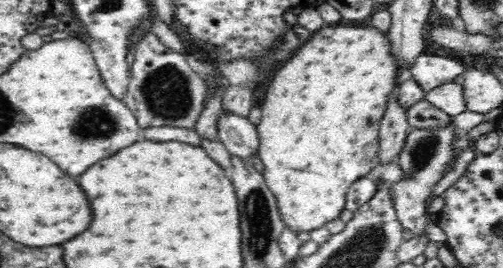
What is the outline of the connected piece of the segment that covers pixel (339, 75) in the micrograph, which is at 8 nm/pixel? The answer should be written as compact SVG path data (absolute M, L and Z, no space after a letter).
M326 25L314 32L303 44L292 53L273 72L273 78L267 85L265 99L260 105L262 111L261 123L256 126L258 146L256 157L258 164L262 166L262 176L266 186L275 196L278 212L284 227L291 233L311 233L317 229L323 229L327 223L339 219L341 210L346 207L346 193L349 186L360 177L367 176L376 162L380 153L379 130L385 111L387 94L400 83L394 81L396 76L396 64L390 57L389 44L386 35L379 33L373 26L368 25Z

